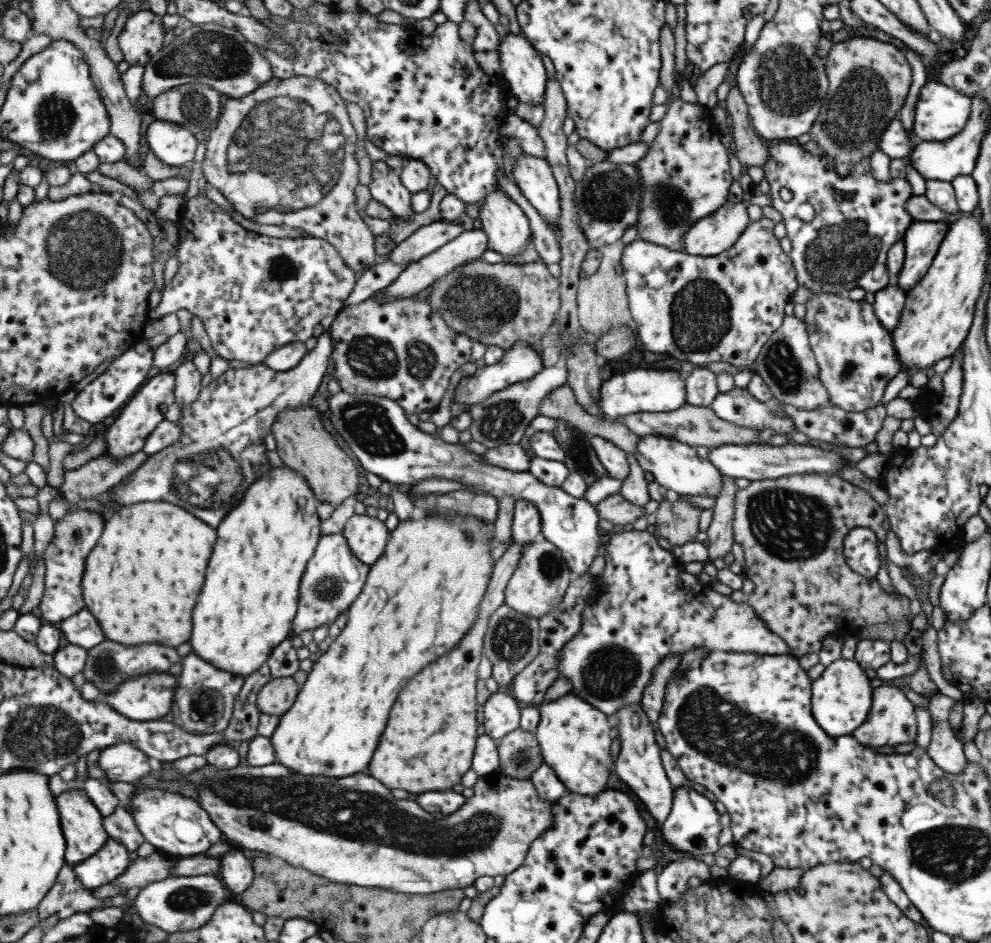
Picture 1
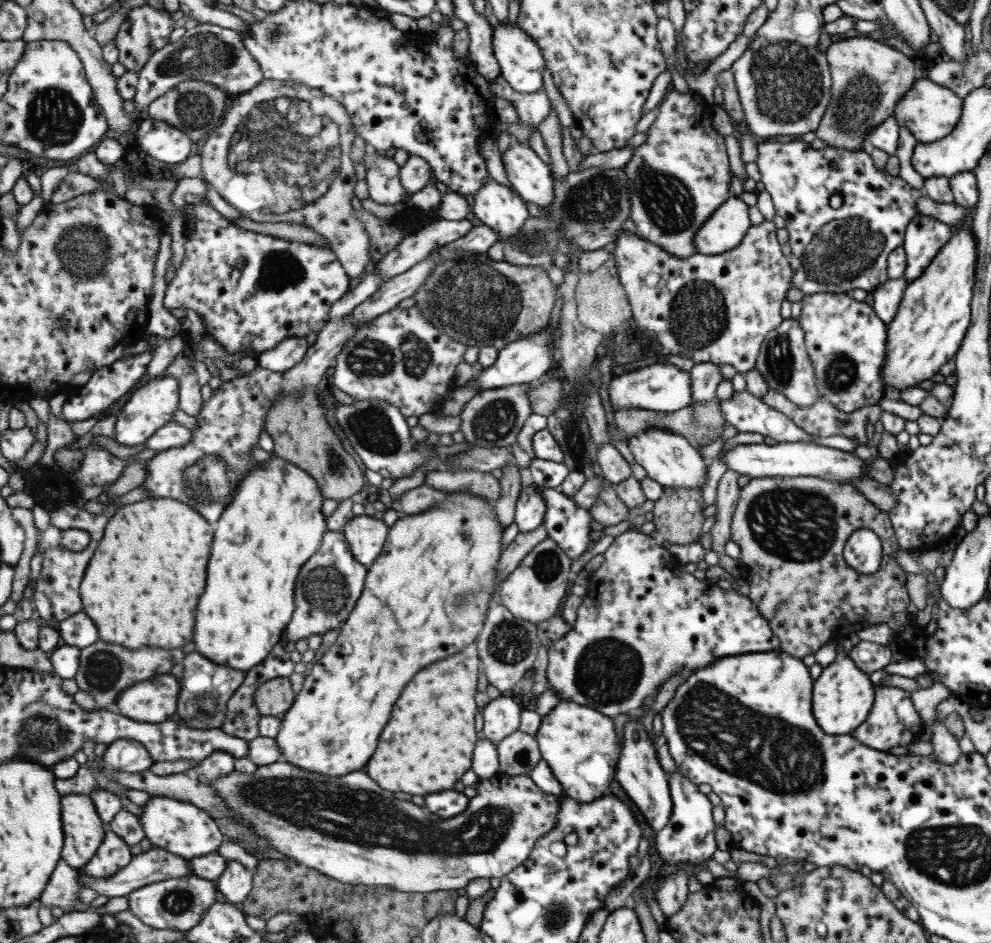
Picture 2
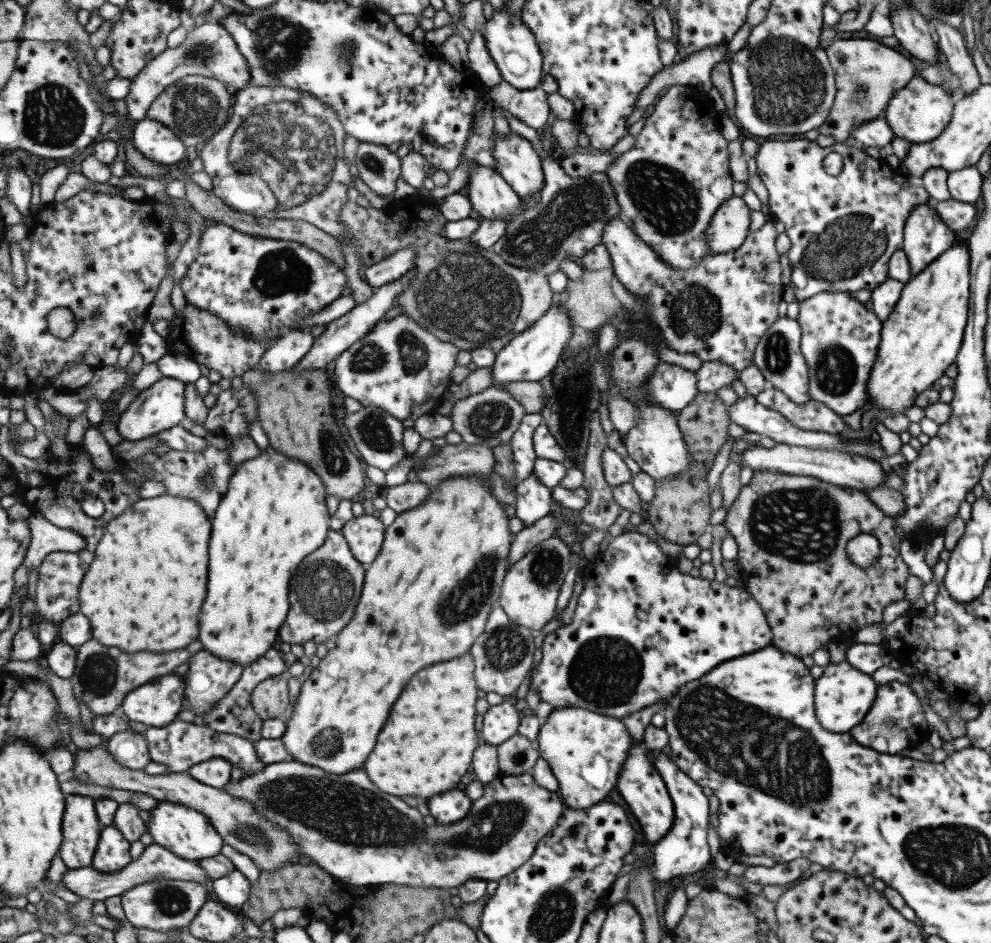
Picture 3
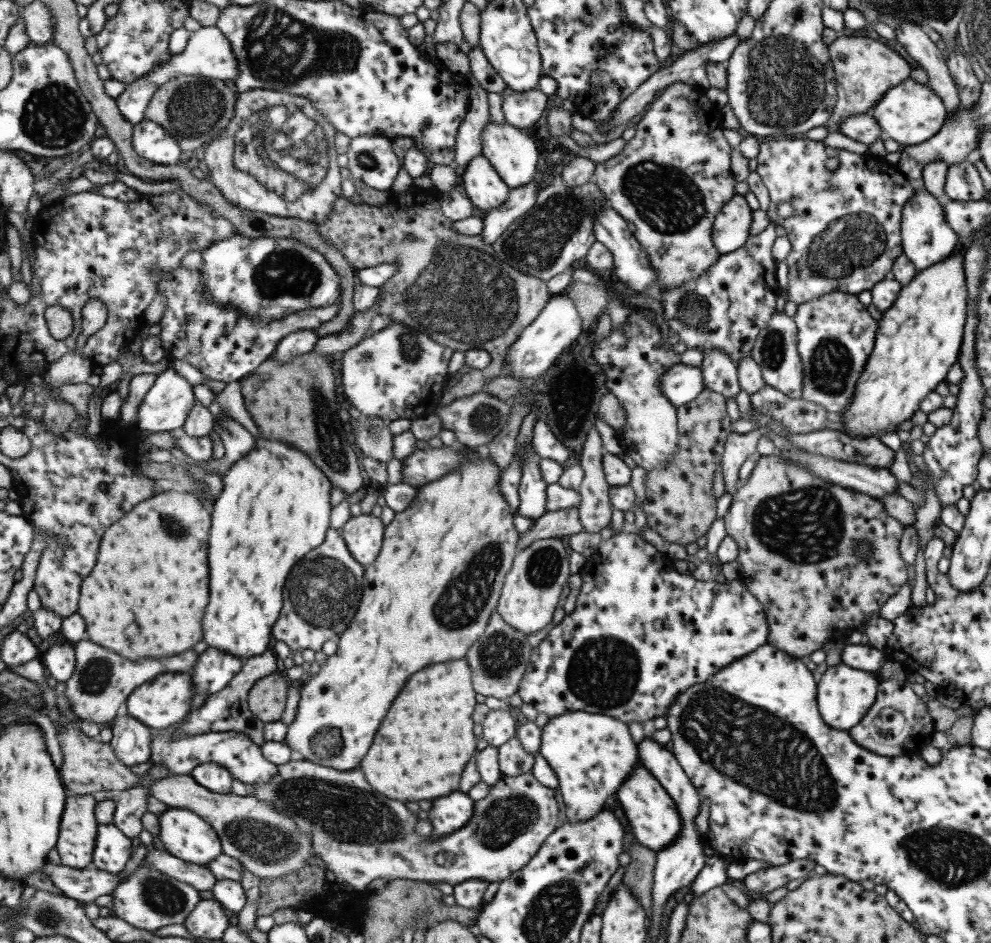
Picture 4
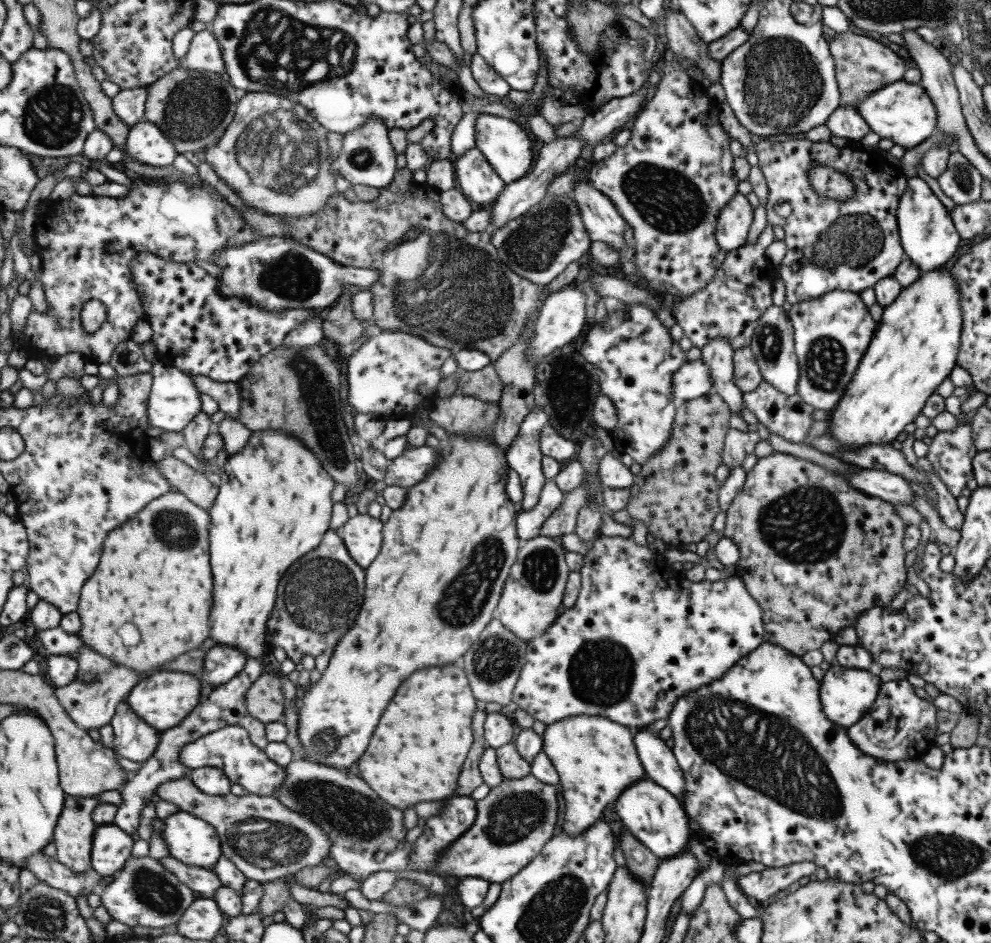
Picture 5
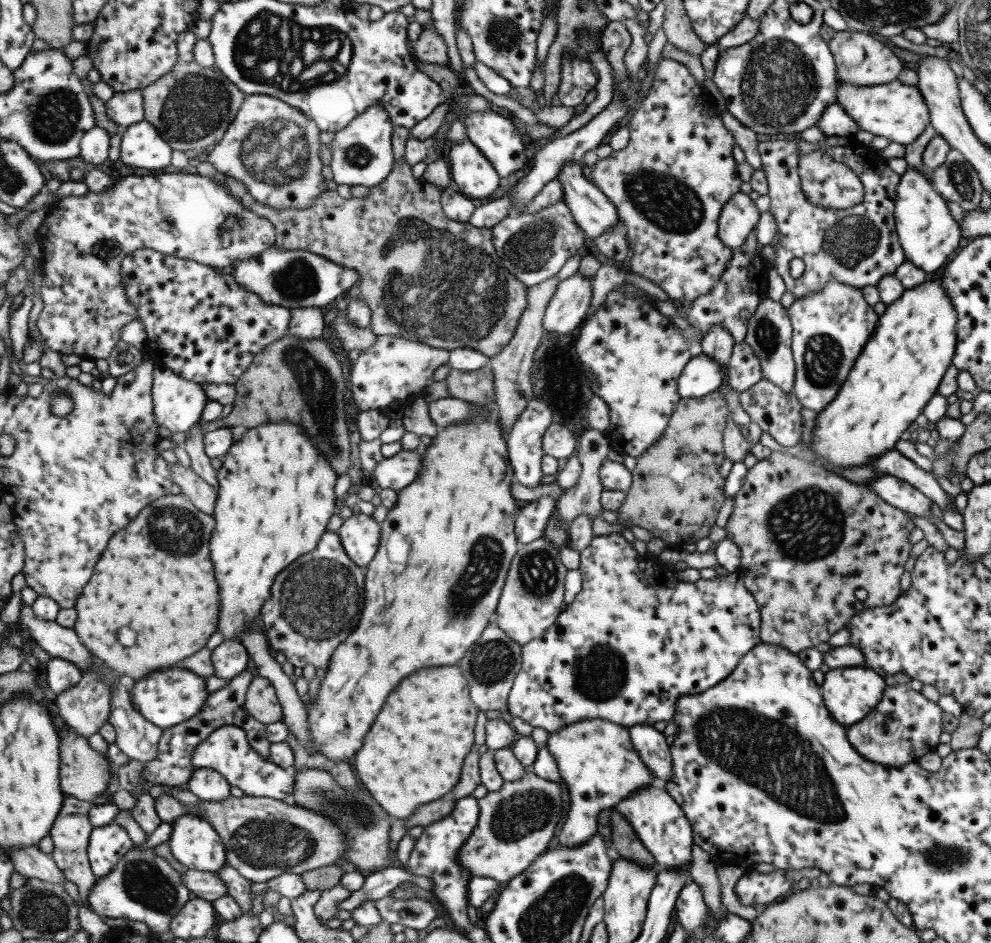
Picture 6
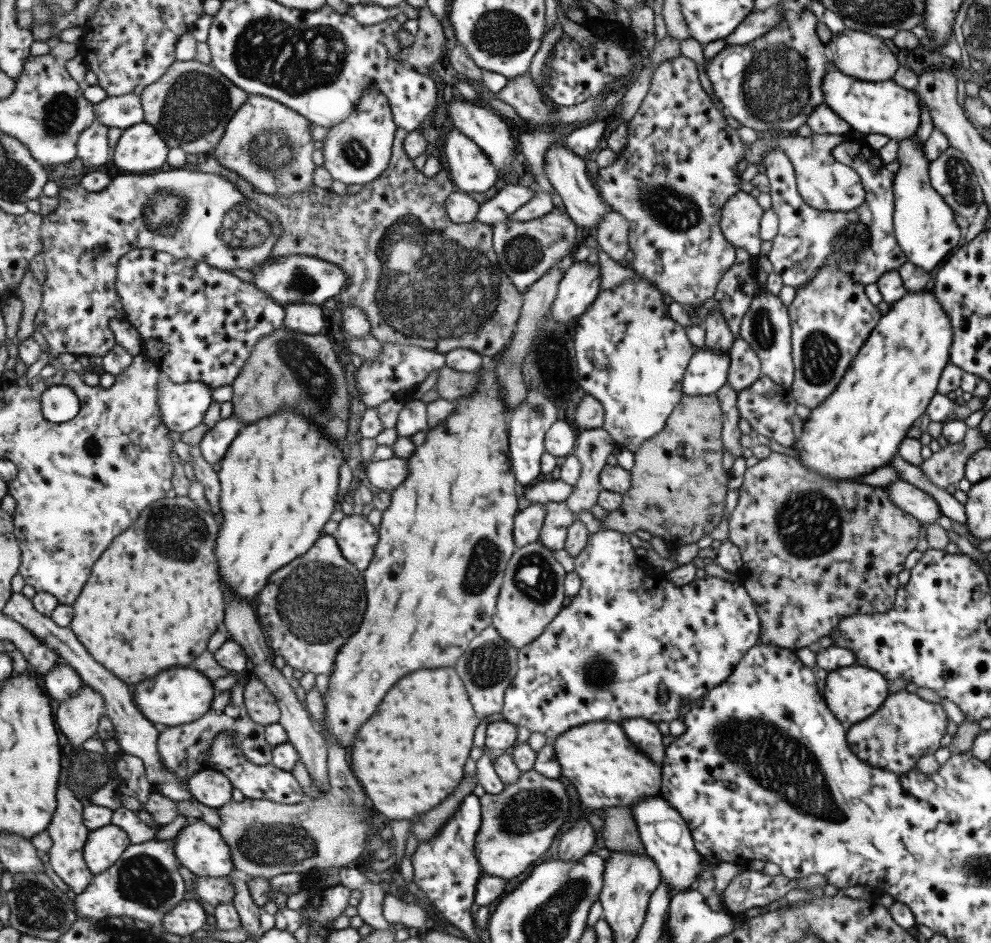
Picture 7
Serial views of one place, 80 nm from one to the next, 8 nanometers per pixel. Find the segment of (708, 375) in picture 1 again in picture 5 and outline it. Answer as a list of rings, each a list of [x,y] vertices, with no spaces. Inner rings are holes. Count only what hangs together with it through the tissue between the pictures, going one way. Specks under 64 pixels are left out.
[[[713,338],[711,342],[707,342],[701,349],[700,359],[709,367],[709,374],[712,378],[711,392],[718,394],[732,414],[740,416],[742,404],[742,392],[735,386],[733,382],[733,367],[732,367],[732,348],[727,342],[727,338]]]

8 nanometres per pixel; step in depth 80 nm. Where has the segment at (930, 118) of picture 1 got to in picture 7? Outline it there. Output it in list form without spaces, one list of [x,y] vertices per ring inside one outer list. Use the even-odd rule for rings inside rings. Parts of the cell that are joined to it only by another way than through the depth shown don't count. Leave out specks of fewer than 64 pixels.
[[[837,67],[825,69],[820,89],[823,104],[844,120],[855,135],[882,134],[899,140],[915,133],[919,126],[918,97],[911,89],[901,88],[892,80],[869,82],[845,76]]]

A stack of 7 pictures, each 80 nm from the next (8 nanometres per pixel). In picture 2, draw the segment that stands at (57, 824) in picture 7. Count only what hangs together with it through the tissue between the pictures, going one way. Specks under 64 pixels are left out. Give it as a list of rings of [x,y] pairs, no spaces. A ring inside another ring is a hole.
[[[68,794],[62,797],[62,802],[65,829],[63,858],[71,868],[81,870],[104,844],[107,826],[91,795]]]

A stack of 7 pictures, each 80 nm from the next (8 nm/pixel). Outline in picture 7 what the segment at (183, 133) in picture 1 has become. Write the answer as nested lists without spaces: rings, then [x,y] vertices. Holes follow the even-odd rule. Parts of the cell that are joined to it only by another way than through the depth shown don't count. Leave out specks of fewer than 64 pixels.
[[[143,121],[124,130],[111,160],[122,171],[143,174],[145,170],[163,168],[169,148],[157,127]]]

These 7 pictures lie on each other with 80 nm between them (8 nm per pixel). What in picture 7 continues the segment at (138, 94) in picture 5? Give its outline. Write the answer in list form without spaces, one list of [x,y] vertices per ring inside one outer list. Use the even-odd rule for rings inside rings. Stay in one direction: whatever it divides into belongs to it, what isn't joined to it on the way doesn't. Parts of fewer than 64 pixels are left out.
[[[136,94],[107,97],[94,106],[96,118],[111,128],[131,128],[144,121],[142,97]]]

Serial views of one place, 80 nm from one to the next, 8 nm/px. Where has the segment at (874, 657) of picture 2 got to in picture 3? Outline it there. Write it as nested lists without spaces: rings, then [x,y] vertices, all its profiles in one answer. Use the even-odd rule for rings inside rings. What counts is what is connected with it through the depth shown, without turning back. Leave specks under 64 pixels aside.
[[[853,643],[845,651],[845,661],[868,675],[887,665],[890,660],[880,644]]]

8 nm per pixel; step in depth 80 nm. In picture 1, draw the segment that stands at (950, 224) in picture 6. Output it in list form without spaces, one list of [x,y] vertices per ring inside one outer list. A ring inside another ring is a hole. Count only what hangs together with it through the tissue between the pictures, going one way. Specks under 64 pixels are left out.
[[[913,221],[905,230],[903,265],[895,279],[904,294],[925,276],[947,228],[943,221]]]

